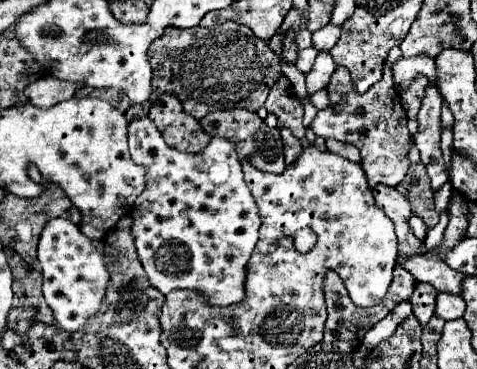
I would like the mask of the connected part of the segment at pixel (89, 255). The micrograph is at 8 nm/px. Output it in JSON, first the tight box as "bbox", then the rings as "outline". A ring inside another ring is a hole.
{"bbox":[37,219,109,329],"outline":[[[51,219],[41,231],[37,259],[43,273],[43,295],[61,329],[85,325],[101,305],[109,283],[109,272],[103,263],[103,241],[85,237],[69,219]]]}

